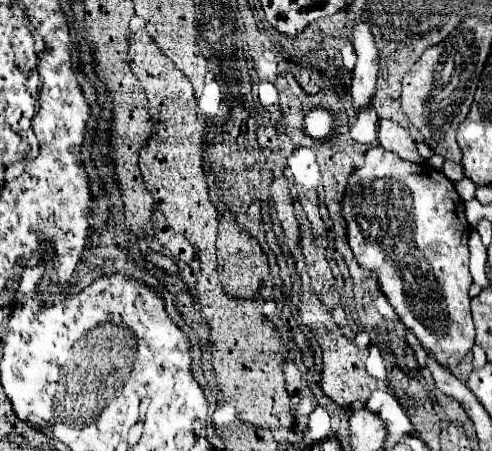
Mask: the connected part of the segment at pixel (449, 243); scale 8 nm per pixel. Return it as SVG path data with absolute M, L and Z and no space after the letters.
M382 146L370 148L364 154L364 160L364 166L356 168L348 178L342 198L346 242L358 264L378 276L380 290L398 314L406 332L414 334L440 366L454 370L474 346L474 326L468 310L468 288L472 284L468 270L470 224L464 216L464 202L454 184L428 164L406 162Z

